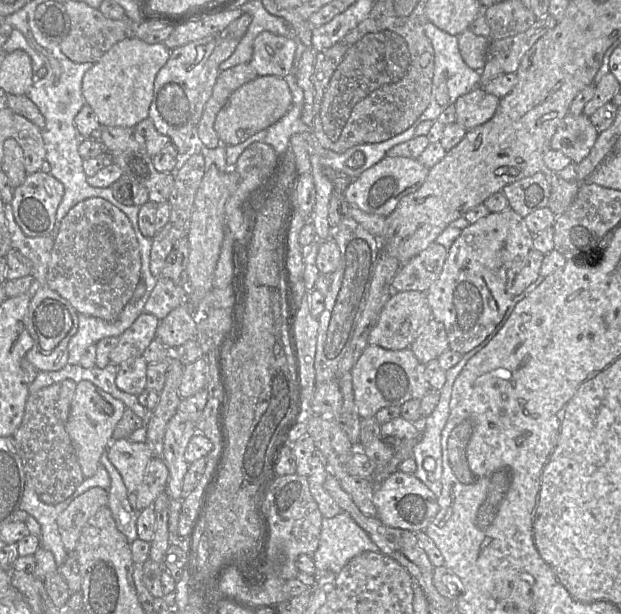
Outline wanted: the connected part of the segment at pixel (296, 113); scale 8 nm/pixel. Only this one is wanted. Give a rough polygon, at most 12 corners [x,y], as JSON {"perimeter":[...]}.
{"perimeter":[[294,73],[282,78],[289,85],[292,105],[265,129],[263,142],[295,162],[290,138],[309,132],[301,118],[303,91]]}

